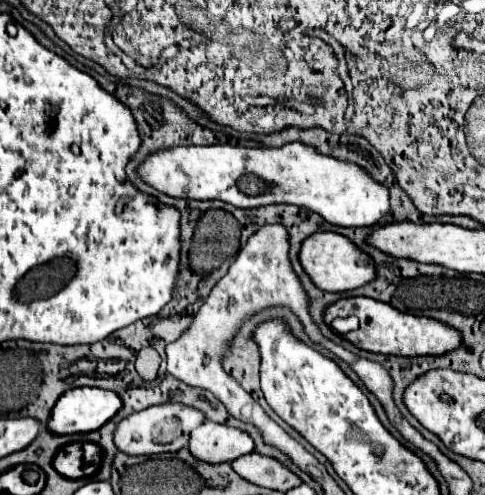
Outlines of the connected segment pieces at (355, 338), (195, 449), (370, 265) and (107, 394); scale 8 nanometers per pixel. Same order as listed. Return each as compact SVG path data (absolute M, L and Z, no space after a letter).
M353 296L353 298L343 298L335 304L331 304L325 312L325 322L331 324L335 320L335 312L341 312L341 318L345 316L357 316L361 326L355 332L345 334L343 338L351 340L361 350L367 352L381 352L381 354L393 354L393 356L443 356L449 354L457 348L463 346L463 334L449 324L443 324L433 318L425 316L413 316L413 314L403 314L395 310L391 304L377 302L373 298L365 296Z
M207 422L191 434L189 450L205 462L233 462L243 454L251 454L255 442L239 428Z
M317 232L315 236L309 236L301 248L301 264L315 286L325 292L349 292L371 284L377 278L375 260L367 252L351 244L347 236L341 236L337 232Z
M75 388L55 404L49 428L55 434L79 434L99 430L123 408L119 394L101 388Z

